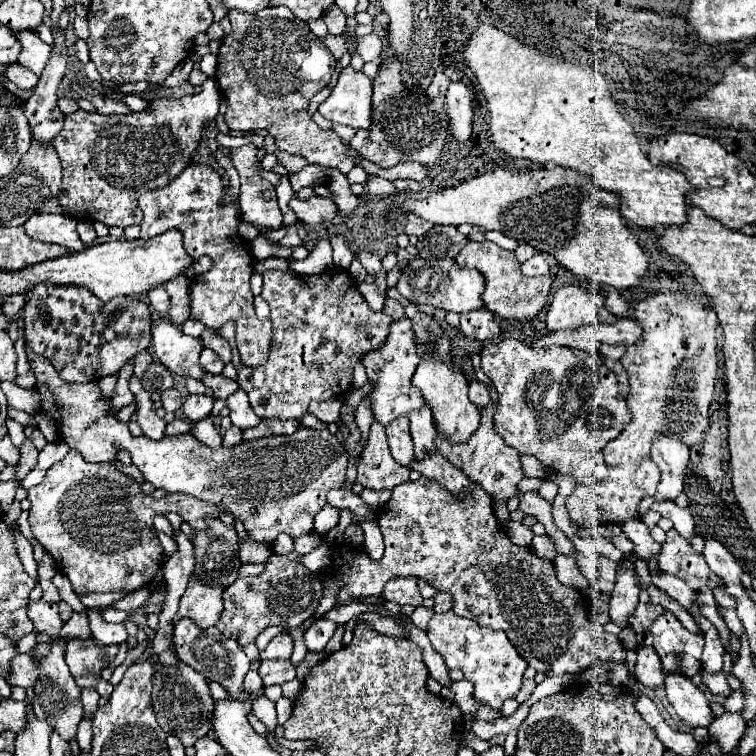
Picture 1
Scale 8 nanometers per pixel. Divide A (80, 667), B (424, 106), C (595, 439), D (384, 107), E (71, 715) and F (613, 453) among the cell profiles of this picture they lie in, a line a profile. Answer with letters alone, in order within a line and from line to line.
A
B D
C
E
F

